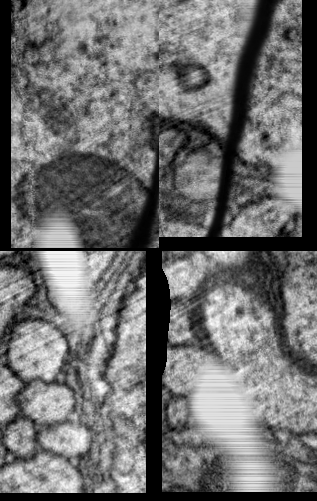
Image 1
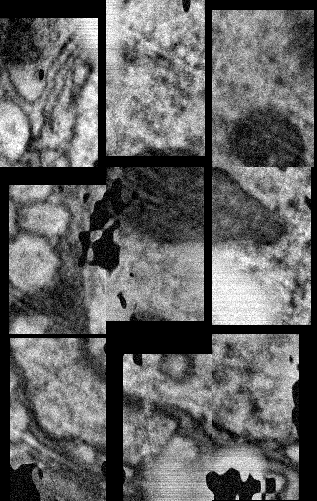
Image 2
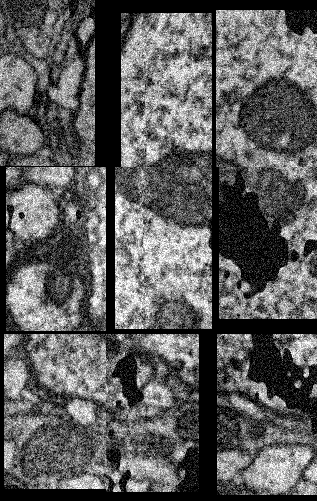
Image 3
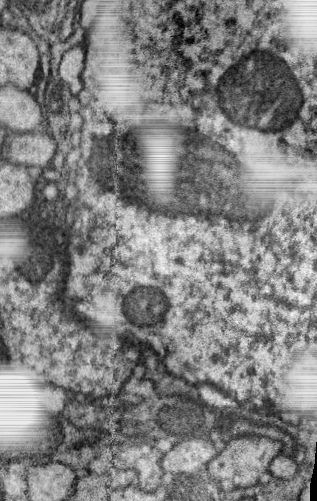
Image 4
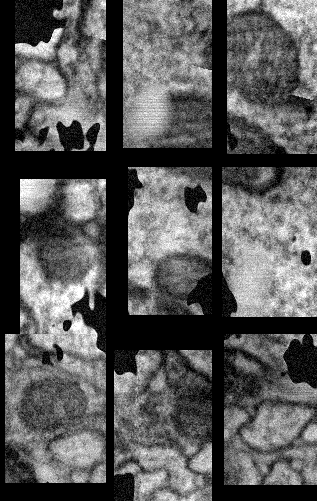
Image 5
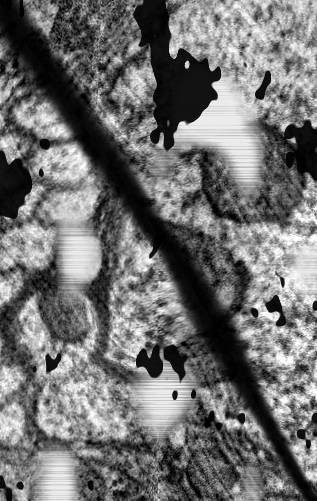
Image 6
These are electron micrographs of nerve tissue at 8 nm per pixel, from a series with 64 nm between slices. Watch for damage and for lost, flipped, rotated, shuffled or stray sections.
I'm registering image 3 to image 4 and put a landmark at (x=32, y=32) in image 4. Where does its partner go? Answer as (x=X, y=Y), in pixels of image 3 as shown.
(x=31, y=54)

